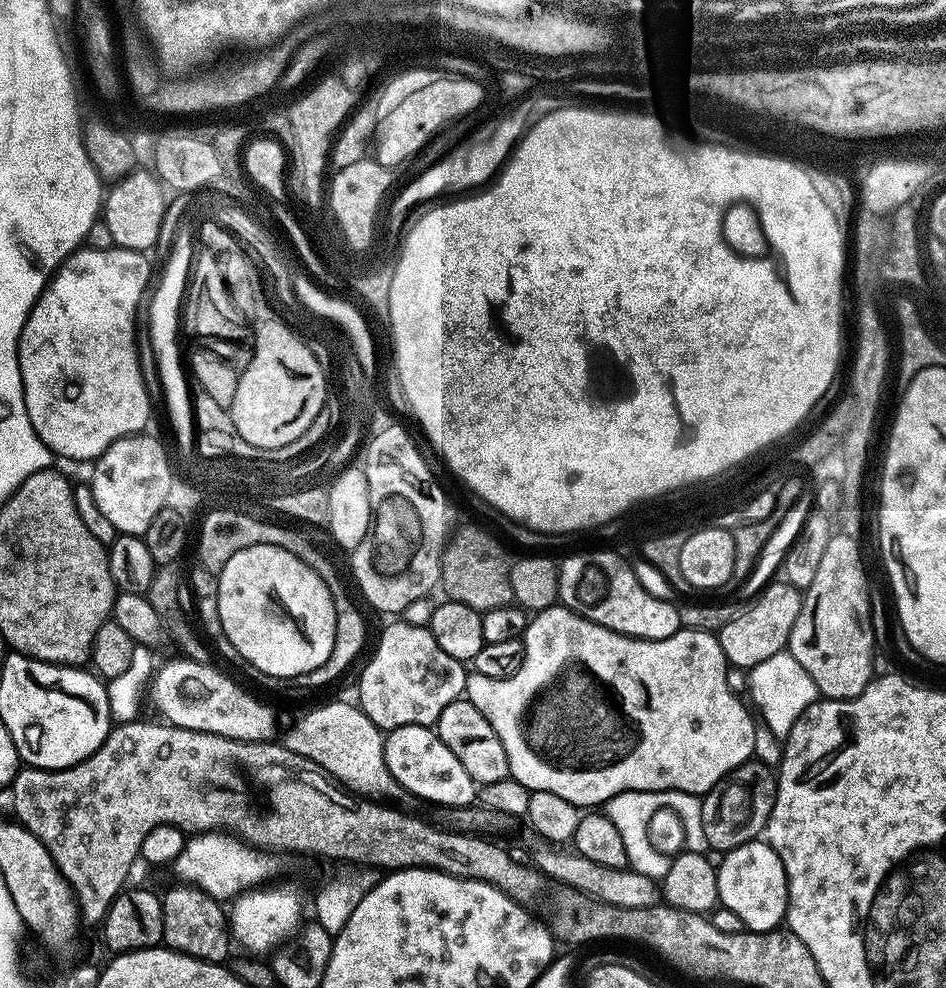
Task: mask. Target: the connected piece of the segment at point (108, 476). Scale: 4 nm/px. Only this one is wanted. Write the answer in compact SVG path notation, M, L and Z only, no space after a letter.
M148 435L123 436L91 465L90 487L94 502L98 502L98 510L114 522L117 533L126 536L143 537L150 522L154 522L154 514L165 508L174 492L173 465L168 465L163 446Z

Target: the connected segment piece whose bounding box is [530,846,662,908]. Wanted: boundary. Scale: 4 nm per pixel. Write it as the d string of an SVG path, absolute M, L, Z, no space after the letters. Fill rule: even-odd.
M552 846L540 847L544 848L531 849L531 863L553 882L565 884L568 888L576 888L580 892L585 892L587 896L593 896L595 900L601 900L612 906L654 908L661 903L661 885L651 876L638 874L629 867L615 868L602 866L599 862L590 862L590 858L581 856L575 850L557 850Z

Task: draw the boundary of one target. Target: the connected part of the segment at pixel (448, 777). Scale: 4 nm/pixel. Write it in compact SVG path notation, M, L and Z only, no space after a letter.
M402 726L387 733L384 738L384 757L390 774L417 801L448 804L452 808L471 805L478 796L478 785L466 774L462 762L454 758L450 746L442 742L431 727Z

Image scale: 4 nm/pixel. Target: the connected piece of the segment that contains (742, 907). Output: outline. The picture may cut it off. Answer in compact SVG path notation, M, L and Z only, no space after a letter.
M757 838L723 853L715 865L717 898L723 907L734 910L750 932L774 932L788 915L788 883L782 858L778 858L767 839Z

